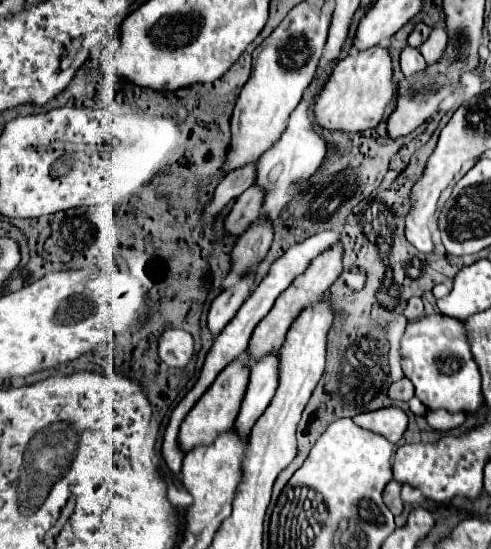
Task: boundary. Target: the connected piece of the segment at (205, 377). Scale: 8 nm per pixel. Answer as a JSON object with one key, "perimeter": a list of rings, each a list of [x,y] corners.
{"perimeter":[[[324,230],[324,232],[320,232],[320,234],[312,236],[312,238],[306,238],[306,240],[300,242],[300,244],[294,244],[280,260],[276,260],[276,262],[272,264],[268,276],[266,276],[266,278],[258,284],[258,288],[248,296],[248,300],[240,306],[240,310],[238,310],[236,316],[228,322],[228,326],[216,336],[216,340],[214,340],[214,344],[212,344],[208,356],[206,356],[206,362],[204,362],[204,366],[202,366],[202,372],[200,372],[198,382],[196,382],[194,388],[182,398],[182,402],[172,410],[170,422],[168,422],[166,432],[164,432],[162,456],[164,456],[168,468],[170,468],[174,474],[180,472],[182,460],[184,460],[184,452],[180,450],[180,444],[178,444],[178,430],[180,430],[180,424],[182,424],[184,416],[192,410],[192,406],[198,402],[198,398],[210,388],[210,384],[212,384],[212,382],[216,380],[216,376],[224,370],[224,366],[228,366],[234,358],[238,358],[238,356],[244,352],[244,348],[248,348],[248,340],[250,340],[254,328],[256,328],[258,322],[272,310],[276,298],[294,282],[294,278],[298,278],[300,274],[304,274],[304,270],[310,266],[312,258],[316,258],[318,254],[324,254],[324,250],[328,250],[328,246],[334,246],[336,242],[340,242],[340,234],[336,234],[336,232],[332,232],[332,230]]]}

